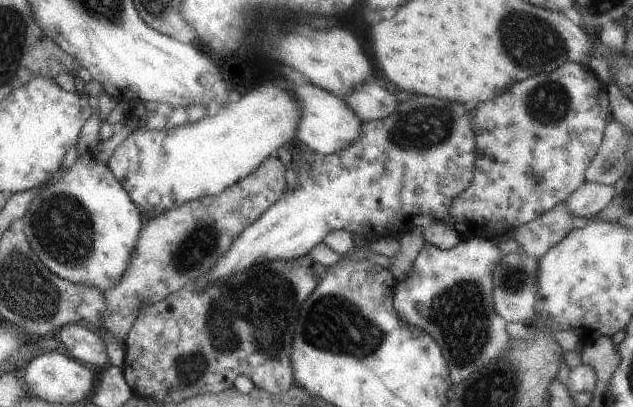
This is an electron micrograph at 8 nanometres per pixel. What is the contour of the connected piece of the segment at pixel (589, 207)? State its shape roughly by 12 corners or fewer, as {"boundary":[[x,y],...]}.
{"boundary":[[585,181],[564,200],[590,219],[614,198],[614,186]]}

